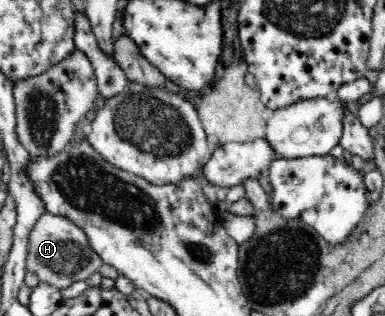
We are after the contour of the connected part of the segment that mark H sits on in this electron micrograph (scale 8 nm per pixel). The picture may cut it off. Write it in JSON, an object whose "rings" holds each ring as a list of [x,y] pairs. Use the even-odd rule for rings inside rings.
{"rings":[[[43,211],[42,215],[38,215],[24,238],[26,269],[28,273],[34,273],[38,277],[38,286],[48,286],[61,291],[76,281],[86,281],[90,276],[98,274],[98,269],[103,265],[82,230],[70,220],[50,212]]]}

